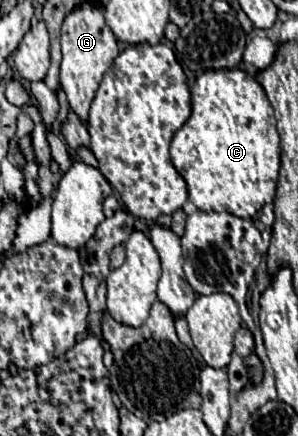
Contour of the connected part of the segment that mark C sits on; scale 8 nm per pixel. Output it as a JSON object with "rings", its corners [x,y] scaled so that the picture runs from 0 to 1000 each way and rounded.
{"rings":[[[809,158],[688,163],[641,200],[641,250],[634,278],[587,305],[574,323],[574,369],[628,420],[634,456],[661,470],[661,479],[695,489],[755,484],[809,502],[856,498],[883,470],[909,466],[923,452],[943,351],[916,245],[883,200],[856,186],[856,177]]]}

